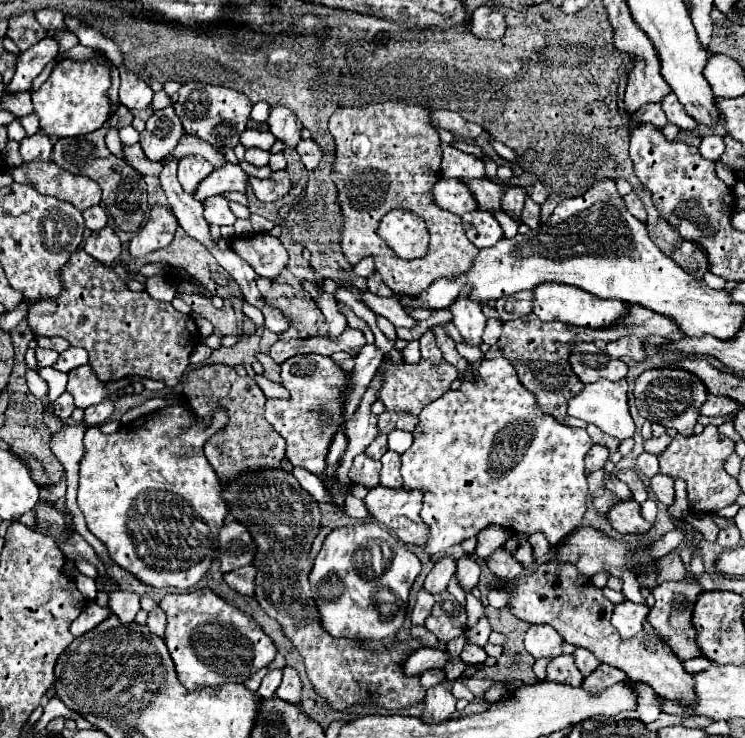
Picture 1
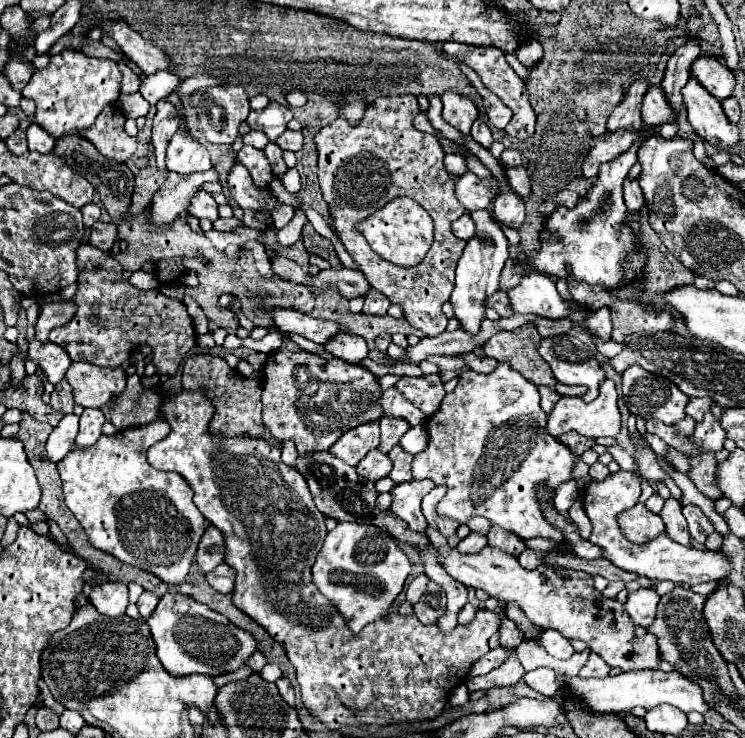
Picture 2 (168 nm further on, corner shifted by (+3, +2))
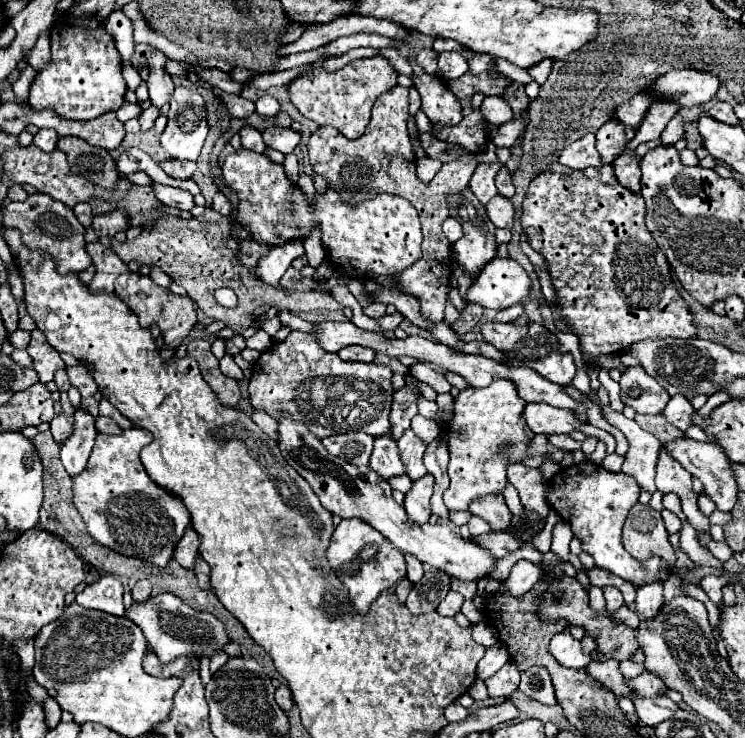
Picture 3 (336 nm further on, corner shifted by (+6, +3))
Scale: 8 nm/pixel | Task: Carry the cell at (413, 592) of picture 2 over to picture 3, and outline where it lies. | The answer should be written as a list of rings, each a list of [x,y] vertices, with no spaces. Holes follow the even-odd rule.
[[[409,553],[405,555],[405,561],[407,561],[407,577],[411,583],[417,583],[421,577],[423,577],[423,565],[417,557],[411,557]]]

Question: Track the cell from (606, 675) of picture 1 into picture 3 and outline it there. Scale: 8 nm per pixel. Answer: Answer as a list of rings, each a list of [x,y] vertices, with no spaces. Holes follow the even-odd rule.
[[[623,661],[619,663],[619,671],[625,675],[625,677],[635,677],[639,675],[641,671],[645,671],[644,664],[633,663],[633,661]]]

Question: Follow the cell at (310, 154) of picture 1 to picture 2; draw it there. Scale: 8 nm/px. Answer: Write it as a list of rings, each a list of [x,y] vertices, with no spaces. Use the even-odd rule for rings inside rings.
[[[286,130],[284,134],[280,134],[276,140],[274,140],[282,150],[300,150],[302,148],[302,132],[292,132],[292,130]]]

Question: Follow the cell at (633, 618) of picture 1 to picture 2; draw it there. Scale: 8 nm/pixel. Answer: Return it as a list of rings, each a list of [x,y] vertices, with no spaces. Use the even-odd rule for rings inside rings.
[[[650,586],[650,588],[640,588],[636,592],[630,592],[628,602],[624,606],[626,606],[626,612],[630,614],[630,618],[634,622],[638,622],[638,626],[648,628],[654,620],[658,600],[660,600],[658,592],[654,590],[654,586]]]

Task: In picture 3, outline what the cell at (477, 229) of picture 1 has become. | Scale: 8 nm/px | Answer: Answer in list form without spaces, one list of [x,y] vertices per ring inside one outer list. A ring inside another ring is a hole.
[[[449,217],[449,219],[443,223],[443,233],[447,235],[447,239],[449,239],[451,243],[455,243],[455,241],[463,235],[461,223],[459,223],[459,221],[455,221],[453,217]]]

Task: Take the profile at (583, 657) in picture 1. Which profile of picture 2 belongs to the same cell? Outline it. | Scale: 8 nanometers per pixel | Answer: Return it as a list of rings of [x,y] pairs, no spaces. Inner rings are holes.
[[[590,654],[586,666],[580,670],[580,678],[606,678],[610,672],[610,666],[598,656],[598,654]]]

